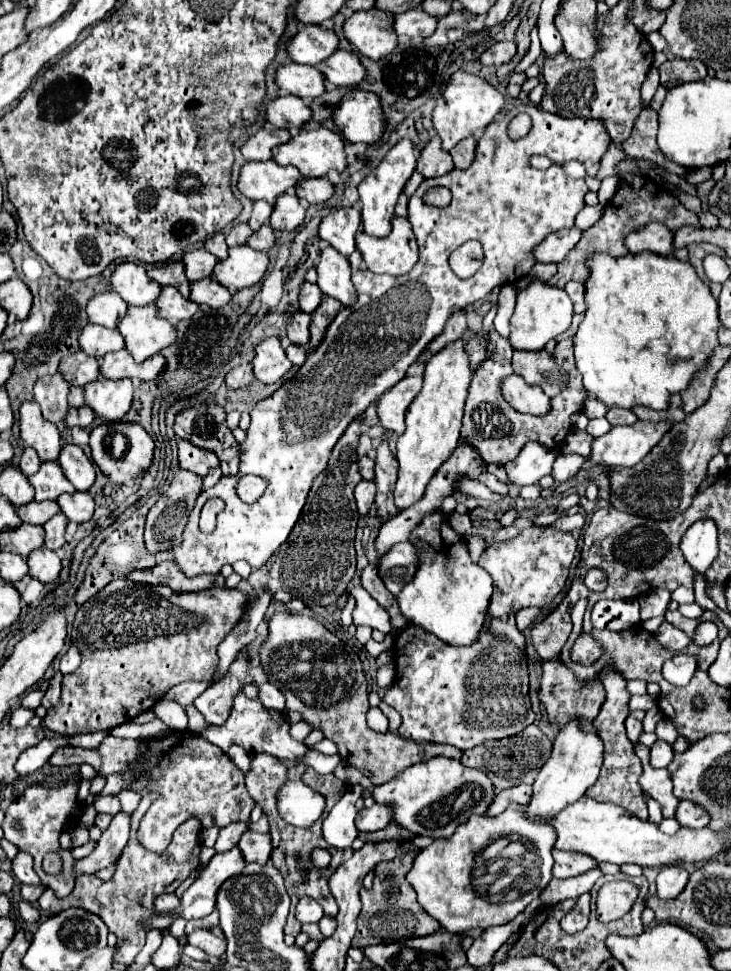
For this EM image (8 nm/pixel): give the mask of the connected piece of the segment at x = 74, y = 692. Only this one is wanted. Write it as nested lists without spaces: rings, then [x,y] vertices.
[[[129,579],[107,583],[99,595],[79,607],[73,621],[73,645],[81,651],[81,665],[71,675],[63,675],[61,701],[47,709],[43,725],[59,735],[109,731],[123,721],[135,719],[139,713],[149,711],[163,695],[183,681],[211,681],[217,671],[217,647],[239,623],[247,595],[237,589],[207,589],[197,593],[175,593],[165,585],[143,585]]]

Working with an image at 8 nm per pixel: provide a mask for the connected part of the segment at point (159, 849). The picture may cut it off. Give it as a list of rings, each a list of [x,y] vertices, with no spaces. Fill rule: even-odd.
[[[175,731],[167,737],[151,741],[107,735],[97,749],[65,747],[61,751],[69,763],[89,763],[99,775],[105,777],[125,771],[129,763],[143,767],[141,777],[129,789],[141,791],[143,795],[151,791],[159,793],[159,799],[149,807],[137,831],[137,841],[151,853],[163,853],[171,843],[173,831],[189,817],[197,817],[203,827],[227,827],[235,821],[249,821],[249,813],[255,807],[255,801],[247,795],[243,771],[237,769],[237,765],[219,747],[187,731]]]

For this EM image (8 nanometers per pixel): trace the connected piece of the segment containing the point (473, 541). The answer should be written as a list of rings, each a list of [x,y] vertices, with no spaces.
[[[473,535],[471,539],[469,539],[469,551],[471,551],[471,559],[475,559],[475,563],[479,561],[479,557],[481,557],[481,551],[487,547],[487,543],[485,543],[485,539],[481,537],[481,535]]]

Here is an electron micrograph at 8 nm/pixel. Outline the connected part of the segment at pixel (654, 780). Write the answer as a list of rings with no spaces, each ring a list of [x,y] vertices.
[[[635,743],[635,749],[637,749],[637,755],[643,765],[643,775],[639,777],[639,785],[641,785],[643,793],[651,795],[661,805],[663,817],[673,817],[675,809],[679,805],[679,799],[675,799],[675,795],[673,795],[673,783],[671,783],[669,771],[667,769],[651,769],[649,747]]]

